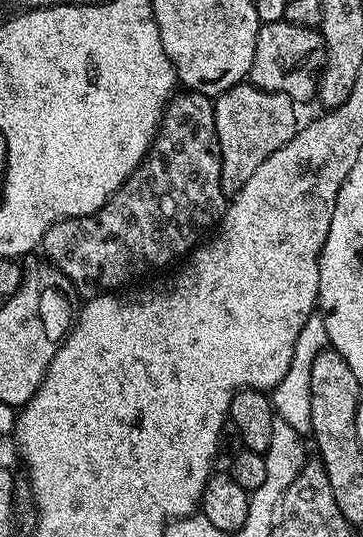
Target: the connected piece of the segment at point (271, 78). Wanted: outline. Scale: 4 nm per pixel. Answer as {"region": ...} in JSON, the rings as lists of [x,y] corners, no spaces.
{"region":[[[288,22],[263,23],[256,37],[256,53],[252,57],[252,69],[248,76],[249,82],[264,91],[279,91],[293,99],[295,104],[302,105],[305,99],[313,100],[318,89],[318,74],[326,60],[326,42],[322,40],[321,30],[312,27],[301,27]]]}

